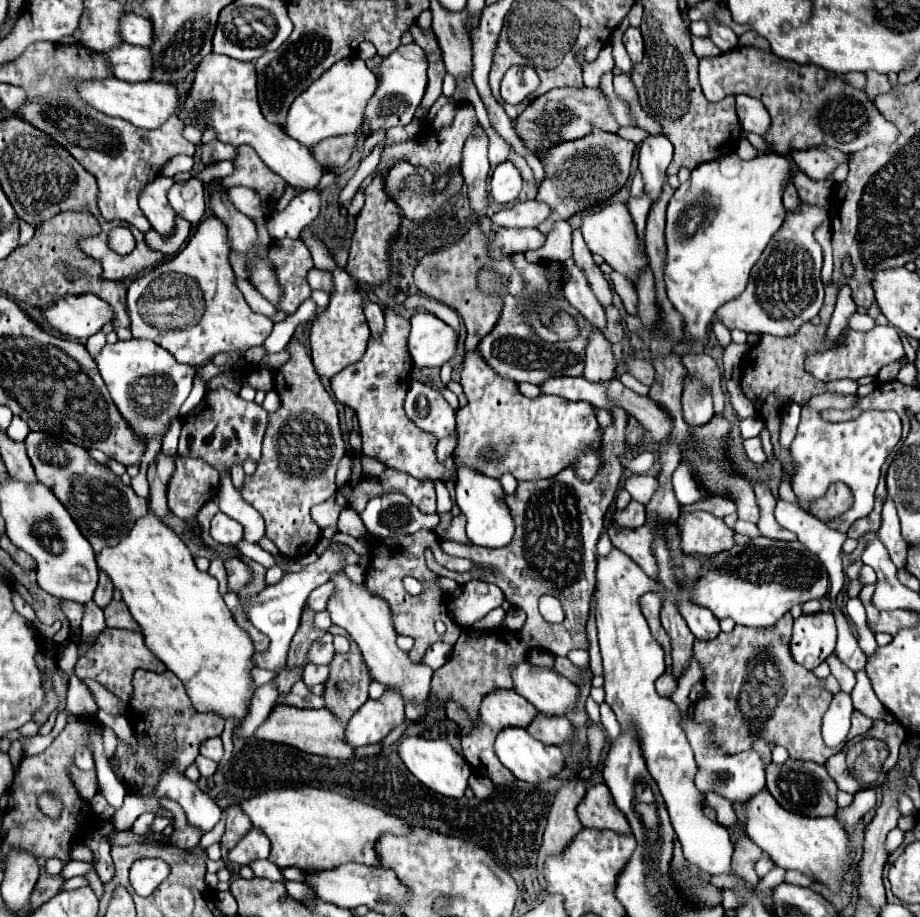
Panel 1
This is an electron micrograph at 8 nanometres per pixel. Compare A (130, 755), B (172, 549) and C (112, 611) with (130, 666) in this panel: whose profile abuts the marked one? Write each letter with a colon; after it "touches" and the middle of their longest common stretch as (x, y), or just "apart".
A: touches (132, 678)
B: touches (153, 651)
C: touches (124, 629)

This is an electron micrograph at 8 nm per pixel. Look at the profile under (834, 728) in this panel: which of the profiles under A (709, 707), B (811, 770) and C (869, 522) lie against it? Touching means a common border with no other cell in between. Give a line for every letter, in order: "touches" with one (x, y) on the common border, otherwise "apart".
A: touches (821, 727)
B: apart
C: apart

